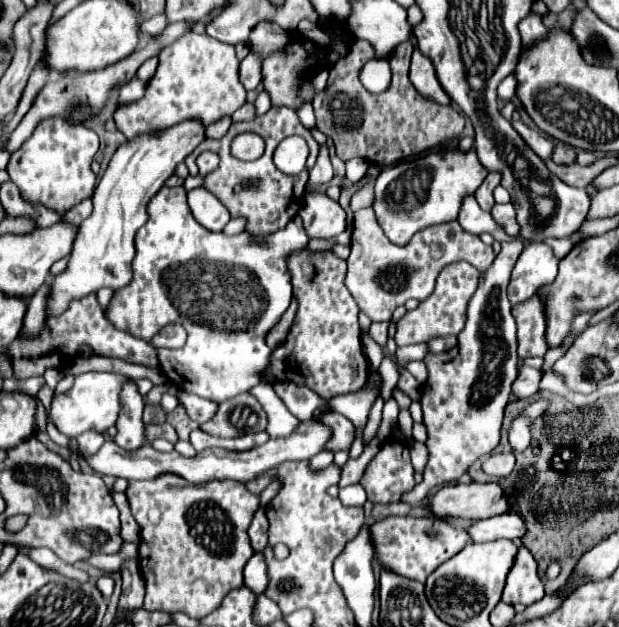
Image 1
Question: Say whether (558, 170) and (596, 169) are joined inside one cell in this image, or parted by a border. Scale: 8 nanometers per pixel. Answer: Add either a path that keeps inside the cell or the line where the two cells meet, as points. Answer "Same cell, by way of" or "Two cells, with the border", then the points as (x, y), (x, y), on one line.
Same cell, by way of (577, 171)

